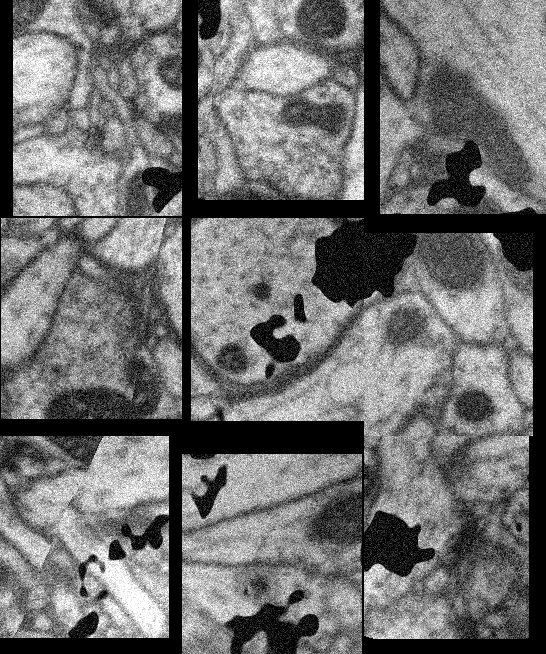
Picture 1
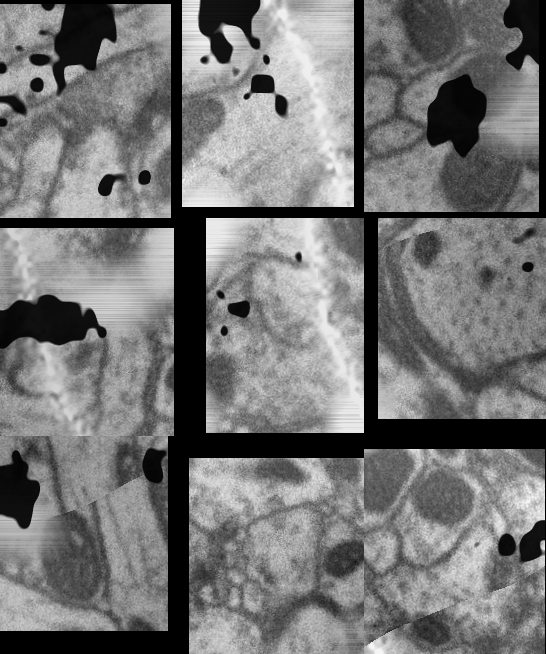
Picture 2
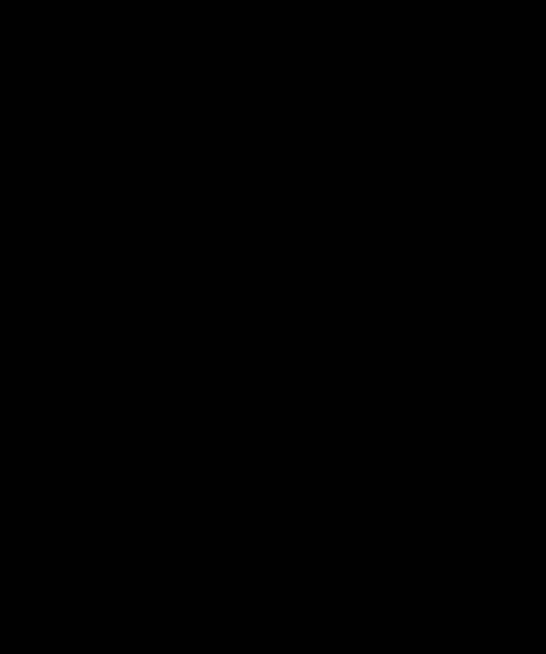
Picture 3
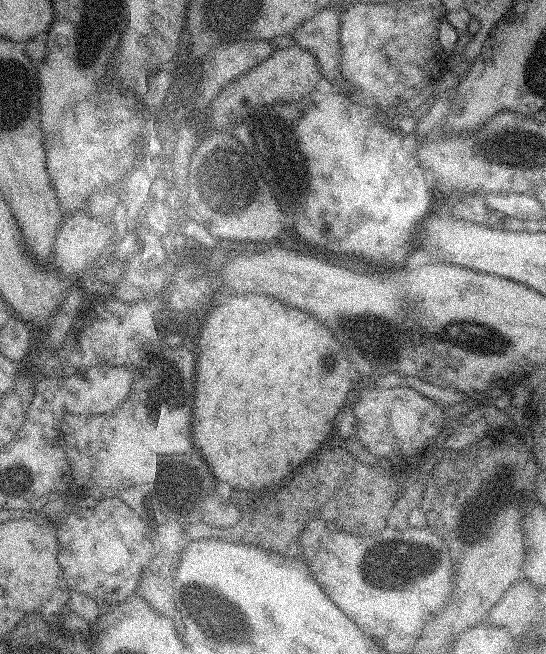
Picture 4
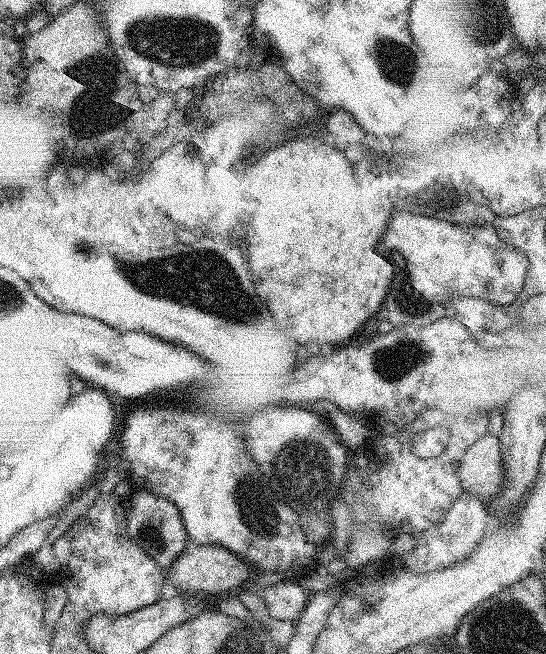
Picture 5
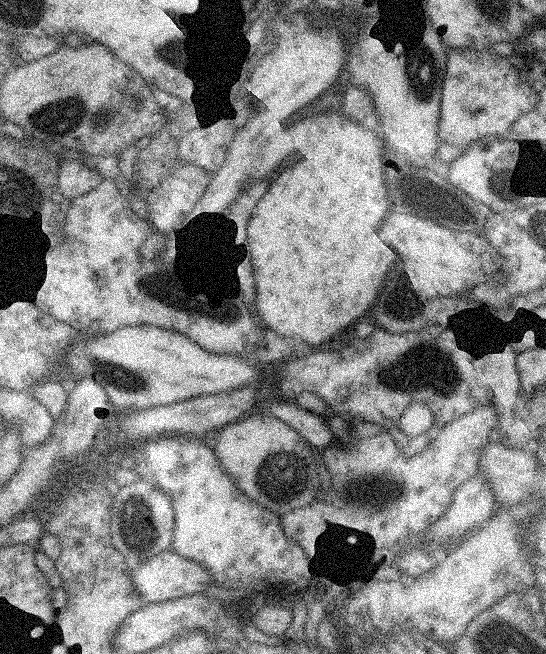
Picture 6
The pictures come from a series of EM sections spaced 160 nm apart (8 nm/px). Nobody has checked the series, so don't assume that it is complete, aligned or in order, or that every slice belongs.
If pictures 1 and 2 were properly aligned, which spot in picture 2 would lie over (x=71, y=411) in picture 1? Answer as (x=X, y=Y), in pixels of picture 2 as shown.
(x=230, y=354)

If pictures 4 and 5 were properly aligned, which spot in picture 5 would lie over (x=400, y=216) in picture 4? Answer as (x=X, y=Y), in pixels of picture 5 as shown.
(x=148, y=397)

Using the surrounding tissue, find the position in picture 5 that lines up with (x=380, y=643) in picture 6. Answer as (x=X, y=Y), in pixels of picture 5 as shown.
(x=391, y=637)

